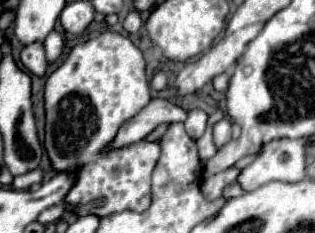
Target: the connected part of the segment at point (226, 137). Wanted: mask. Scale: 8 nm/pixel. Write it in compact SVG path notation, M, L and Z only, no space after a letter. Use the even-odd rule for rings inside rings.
M222 119L214 125L214 145L220 149L224 147L228 141L232 139L232 129L230 129L230 121Z

